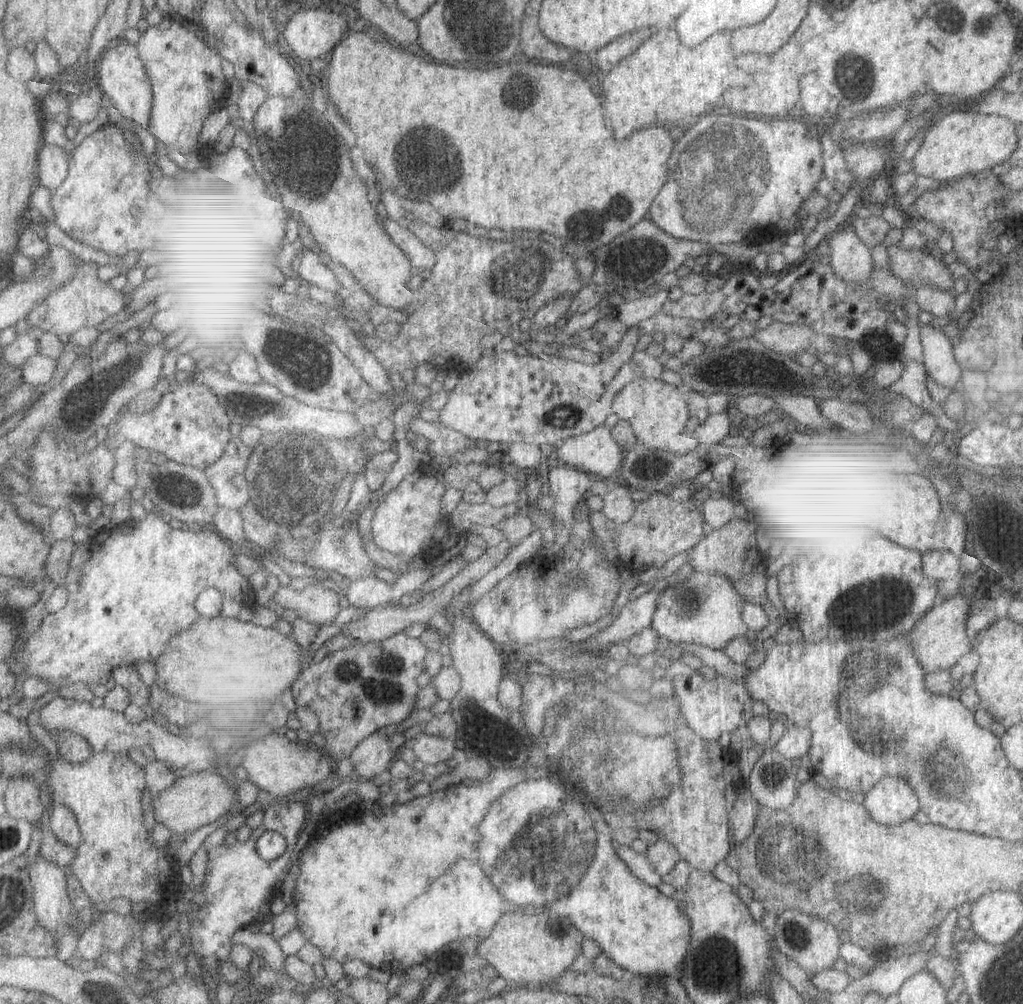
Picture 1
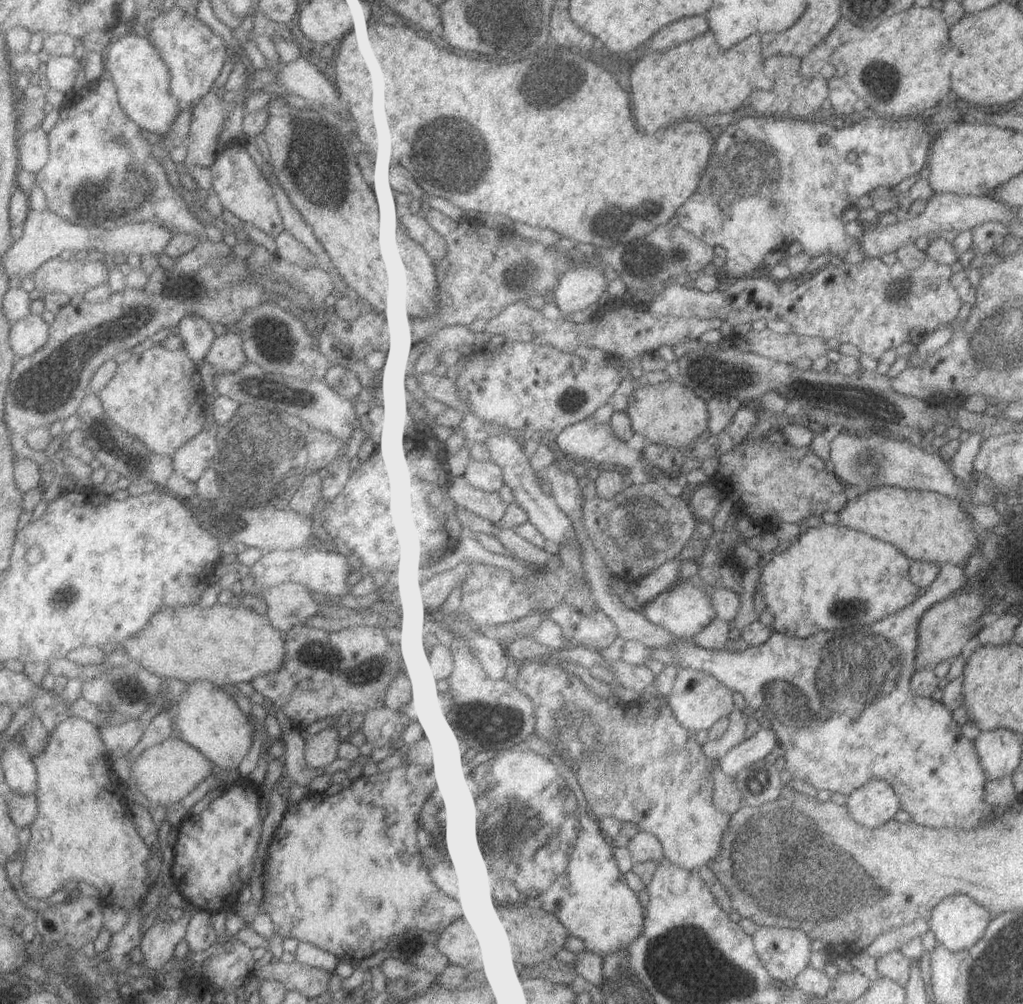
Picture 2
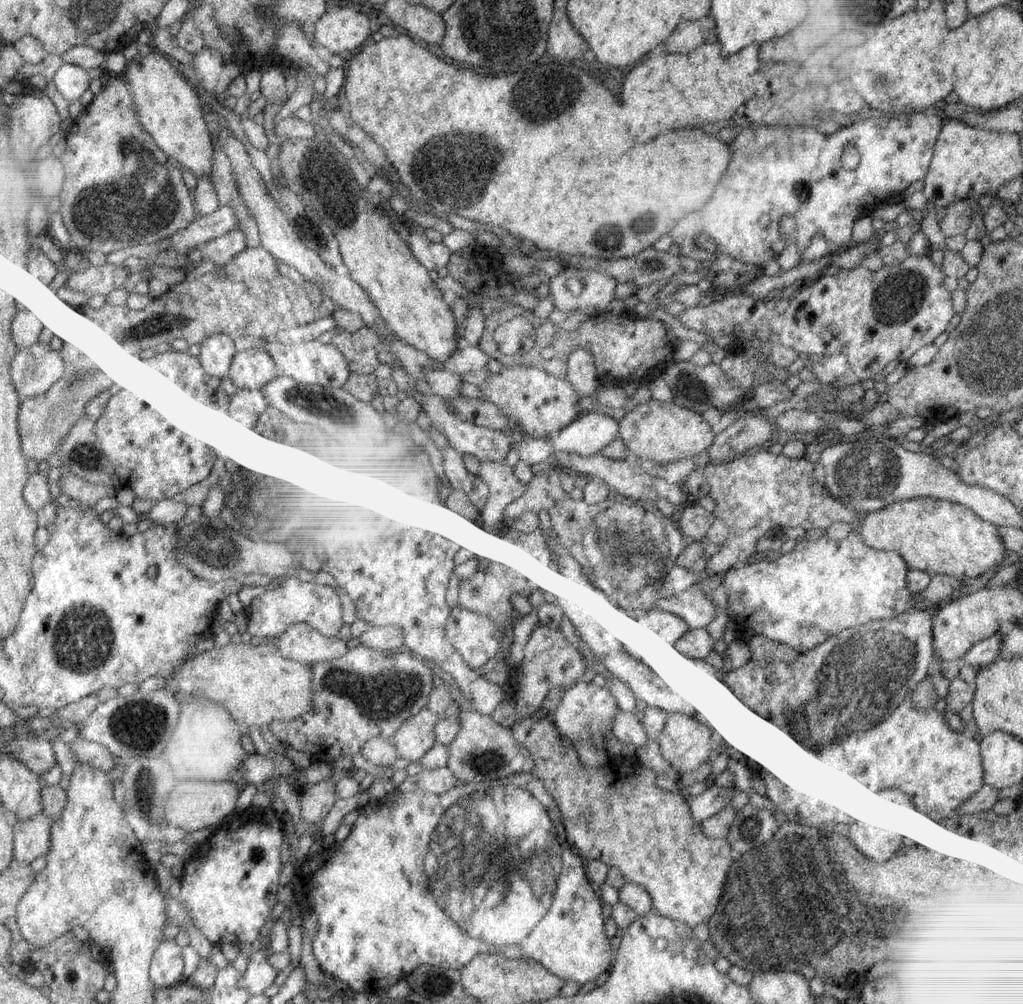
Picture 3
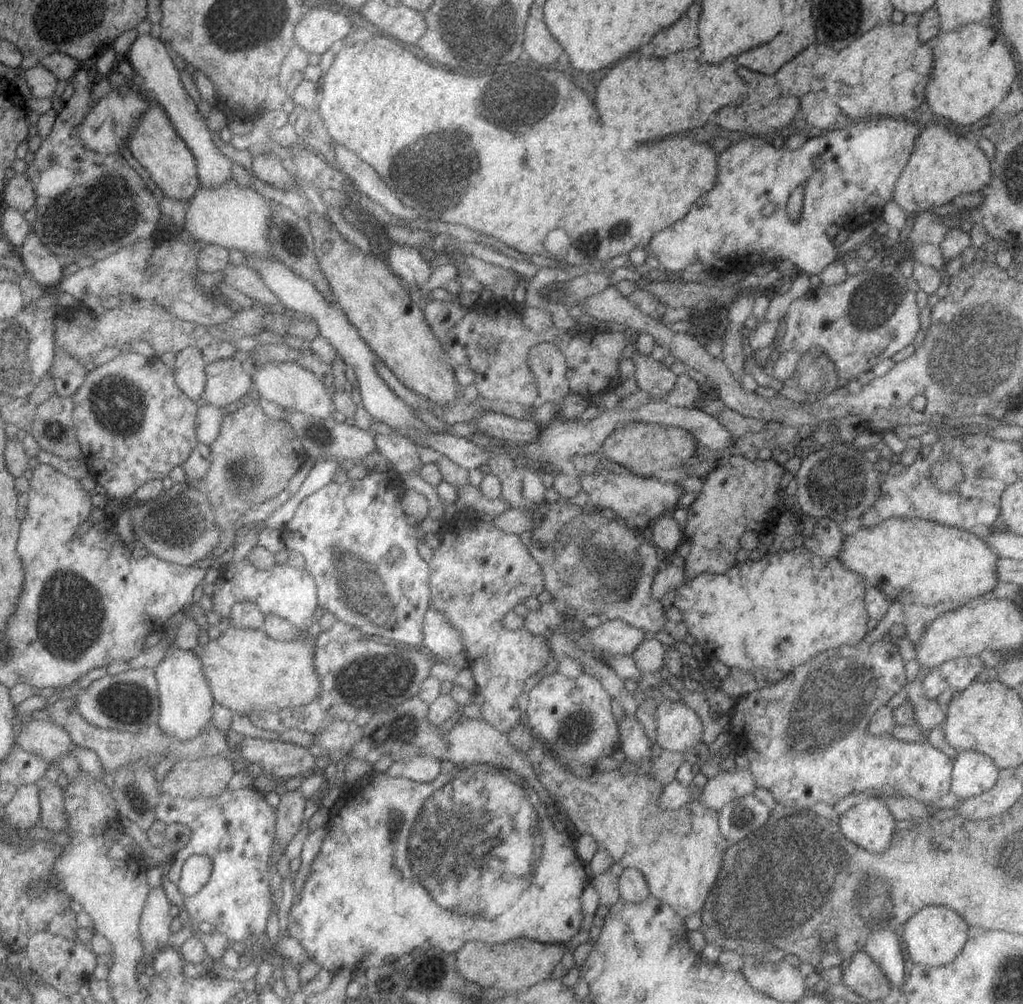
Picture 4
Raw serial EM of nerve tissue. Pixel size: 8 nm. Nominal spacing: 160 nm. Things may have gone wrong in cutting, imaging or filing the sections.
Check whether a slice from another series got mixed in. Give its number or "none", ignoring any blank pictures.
none

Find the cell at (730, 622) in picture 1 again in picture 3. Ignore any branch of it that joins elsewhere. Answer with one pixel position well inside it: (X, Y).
(665, 629)

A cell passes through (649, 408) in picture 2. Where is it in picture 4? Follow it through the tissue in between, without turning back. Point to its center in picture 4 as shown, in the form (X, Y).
(643, 448)

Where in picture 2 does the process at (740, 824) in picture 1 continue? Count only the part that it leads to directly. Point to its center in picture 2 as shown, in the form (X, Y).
(725, 796)

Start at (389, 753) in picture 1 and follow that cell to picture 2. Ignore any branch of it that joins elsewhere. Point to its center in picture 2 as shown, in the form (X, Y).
(321, 749)

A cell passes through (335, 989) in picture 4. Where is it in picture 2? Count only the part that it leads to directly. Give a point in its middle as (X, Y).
(312, 983)

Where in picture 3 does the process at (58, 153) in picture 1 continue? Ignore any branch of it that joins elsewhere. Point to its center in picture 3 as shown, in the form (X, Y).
(48, 174)

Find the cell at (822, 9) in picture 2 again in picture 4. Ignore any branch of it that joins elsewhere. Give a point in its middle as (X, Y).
(798, 32)

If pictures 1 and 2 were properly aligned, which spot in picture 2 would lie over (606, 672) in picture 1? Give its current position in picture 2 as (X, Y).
(596, 658)

